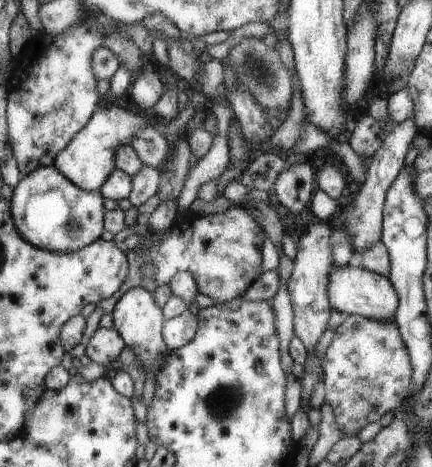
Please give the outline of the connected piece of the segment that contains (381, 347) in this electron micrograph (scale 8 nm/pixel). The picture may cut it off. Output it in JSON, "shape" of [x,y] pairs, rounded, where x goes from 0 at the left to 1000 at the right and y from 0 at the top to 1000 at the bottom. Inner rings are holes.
{"shape":[[[808,677],[775,704],[764,737],[752,749],[745,771],[745,805],[750,818],[750,861],[762,865],[771,895],[794,936],[815,936],[859,904],[873,904],[891,882],[933,865],[928,857],[944,852],[949,801],[956,786],[940,739],[931,730],[928,709],[912,687],[875,687],[850,679]]]}

